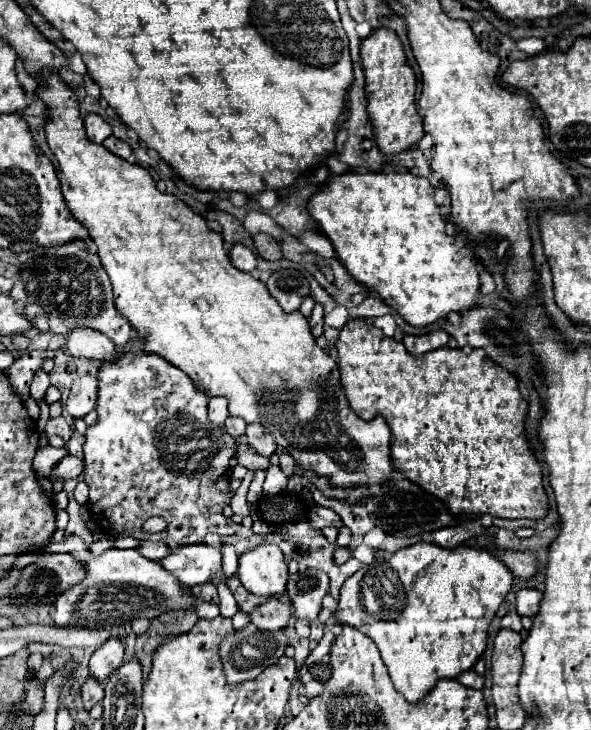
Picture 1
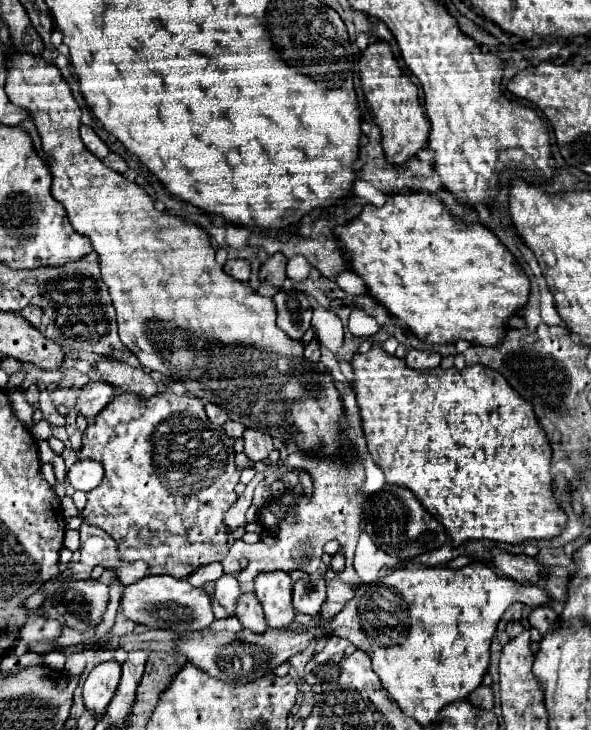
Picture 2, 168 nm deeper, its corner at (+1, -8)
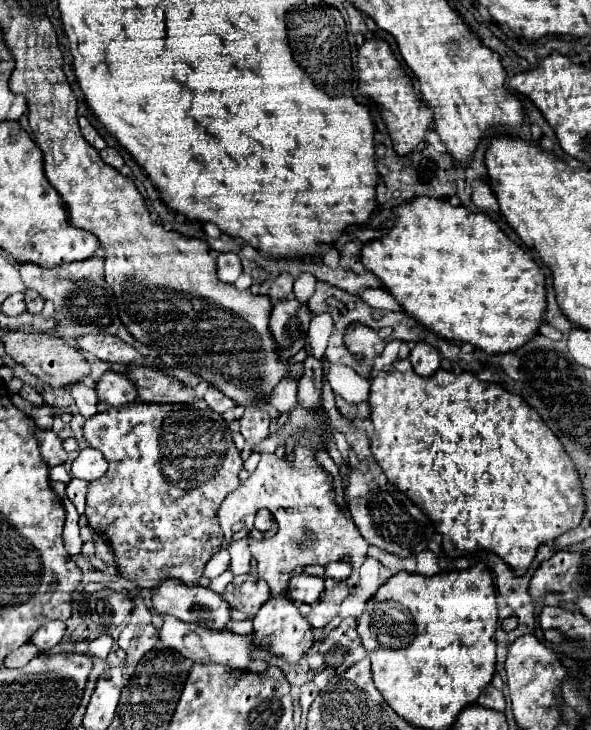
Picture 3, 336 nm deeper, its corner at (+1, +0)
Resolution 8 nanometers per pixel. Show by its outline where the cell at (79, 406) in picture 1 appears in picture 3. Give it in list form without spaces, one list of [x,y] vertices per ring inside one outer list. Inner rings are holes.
[[[106,372],[98,382],[96,394],[100,402],[108,406],[124,406],[138,400],[136,384],[126,374],[118,372]]]

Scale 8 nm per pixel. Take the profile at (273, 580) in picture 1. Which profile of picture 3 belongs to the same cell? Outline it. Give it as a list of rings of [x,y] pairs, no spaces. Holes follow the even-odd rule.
[[[284,594],[270,598],[254,618],[254,640],[256,648],[266,650],[278,658],[284,658],[288,664],[298,664],[300,658],[312,648],[314,634],[308,620],[298,612],[298,604],[290,602]]]

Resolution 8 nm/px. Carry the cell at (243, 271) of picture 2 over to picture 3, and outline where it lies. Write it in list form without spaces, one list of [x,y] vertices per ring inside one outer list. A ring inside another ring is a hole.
[[[234,252],[220,254],[218,260],[216,260],[216,272],[218,272],[218,278],[222,282],[234,284],[234,280],[242,274],[242,266],[240,266],[238,254],[234,254]]]

